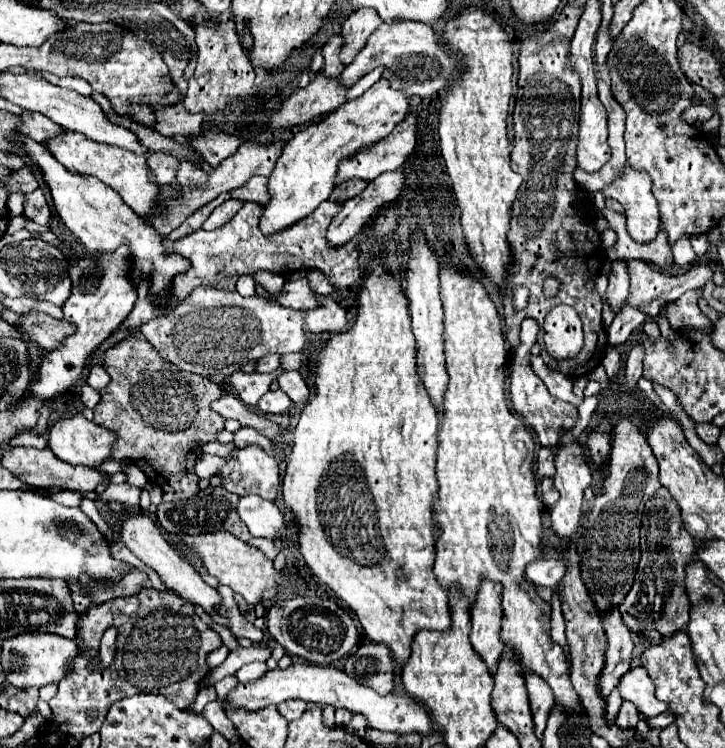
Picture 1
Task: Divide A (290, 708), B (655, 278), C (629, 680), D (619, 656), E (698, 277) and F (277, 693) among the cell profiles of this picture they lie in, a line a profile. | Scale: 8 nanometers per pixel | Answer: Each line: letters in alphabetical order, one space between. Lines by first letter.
A
B E
C
D
F

